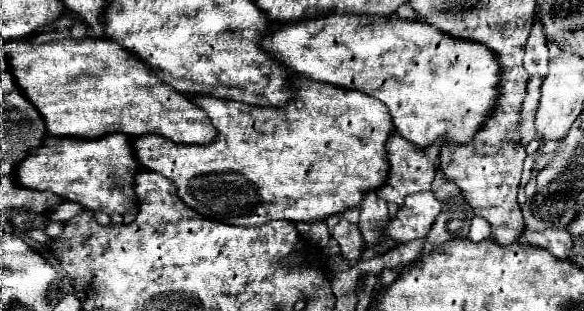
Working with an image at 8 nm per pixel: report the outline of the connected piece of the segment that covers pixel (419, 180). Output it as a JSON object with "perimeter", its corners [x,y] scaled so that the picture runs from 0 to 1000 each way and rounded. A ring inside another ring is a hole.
{"perimeter":[[[673,431],[663,463],[663,508],[666,508],[666,534],[670,534],[666,572],[663,572],[659,598],[652,611],[646,611],[646,630],[659,650],[673,650],[673,656],[687,662],[693,630],[707,624],[707,617],[738,611],[738,585],[745,572],[745,540],[748,540],[748,514],[752,514],[752,482],[755,482],[752,457],[731,469],[731,476],[717,476],[717,469],[707,469],[707,457],[687,444],[683,431]]]}

